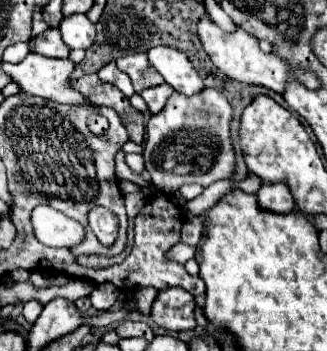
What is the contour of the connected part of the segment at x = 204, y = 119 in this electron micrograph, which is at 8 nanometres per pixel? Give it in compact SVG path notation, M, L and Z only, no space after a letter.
M206 88L196 96L174 92L162 112L152 116L146 124L148 138L144 142L144 160L152 184L164 194L172 194L182 184L200 184L206 188L216 180L232 178L236 160L230 122L232 106L218 90Z

